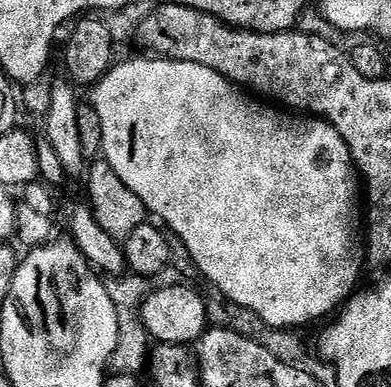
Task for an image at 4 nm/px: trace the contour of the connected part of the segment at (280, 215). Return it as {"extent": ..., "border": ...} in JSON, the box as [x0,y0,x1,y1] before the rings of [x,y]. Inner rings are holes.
{"extent":[92,56,364,331],"border":[[[157,56],[142,57],[146,58],[119,61],[93,87],[92,105],[100,116],[104,161],[112,164],[116,176],[120,176],[120,180],[124,180],[124,184],[128,184],[128,188],[132,188],[132,192],[140,196],[153,217],[155,214],[156,217],[163,218],[158,220],[164,223],[165,229],[173,237],[181,240],[184,248],[188,248],[191,263],[219,290],[218,294],[223,299],[250,309],[266,326],[278,330],[293,331],[309,322],[318,322],[326,317],[329,319],[359,289],[362,258],[364,262],[364,242],[360,237],[360,182],[356,177],[354,161],[348,152],[348,144],[344,144],[340,132],[336,132],[334,126],[321,118],[287,116],[273,105],[263,104],[261,101],[250,102],[251,95],[245,89],[195,62],[177,62]]]}

